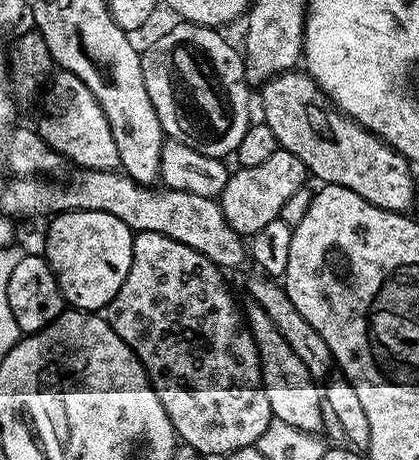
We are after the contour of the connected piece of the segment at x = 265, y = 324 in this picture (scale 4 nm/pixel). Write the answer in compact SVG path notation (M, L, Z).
M252 304L249 307L249 310L246 310L248 331L254 336L254 344L260 357L260 371L266 396L270 400L273 419L291 424L293 428L307 434L319 435L323 428L322 411L319 407L322 390L317 379L312 378L310 372L306 372L306 364L298 360L294 348L290 348L290 344L286 344L282 337L282 332L274 328L274 320L270 320L270 316L266 316L266 312L262 312L260 306Z

